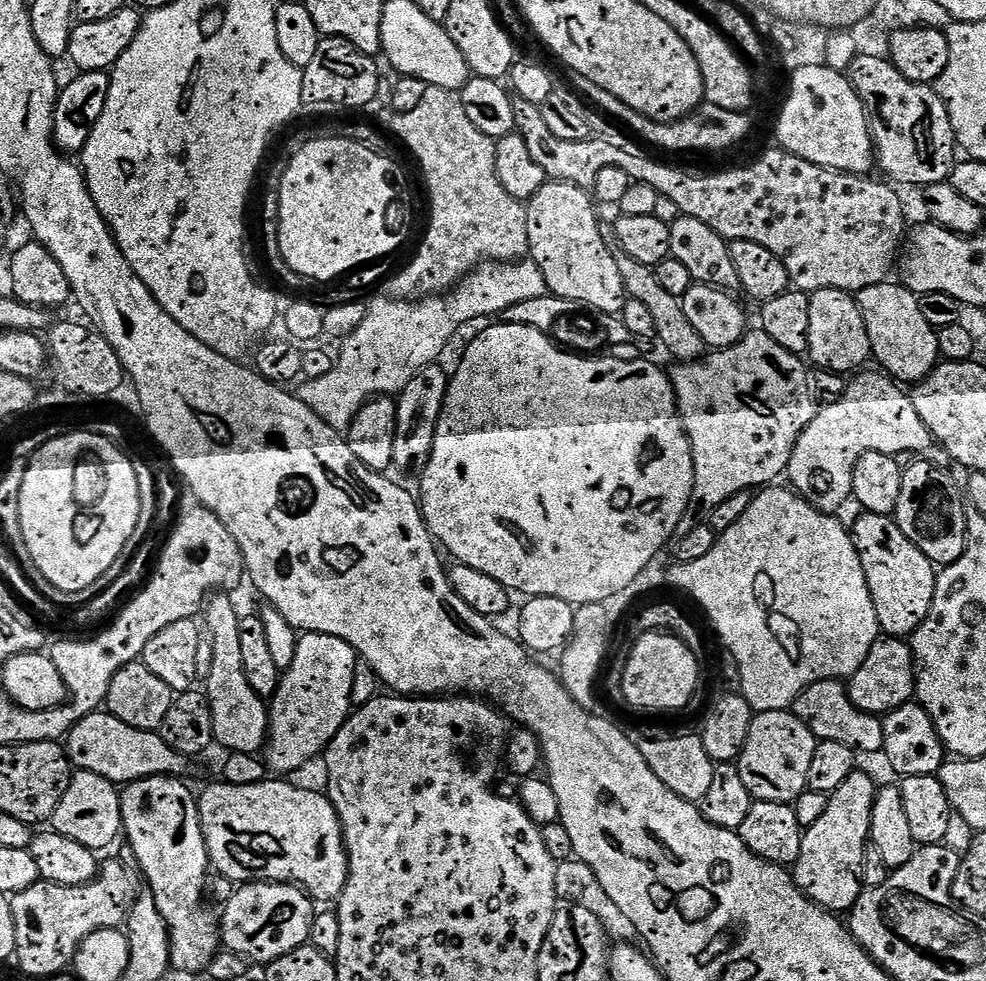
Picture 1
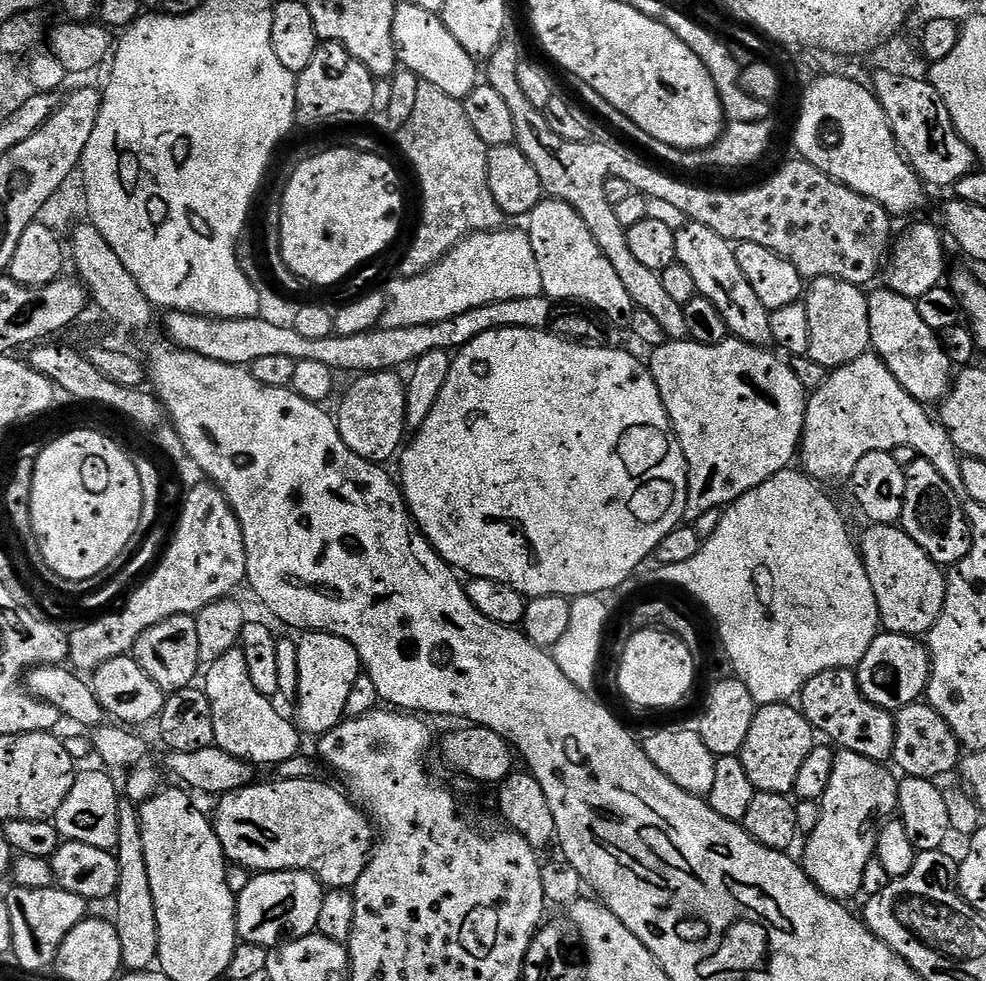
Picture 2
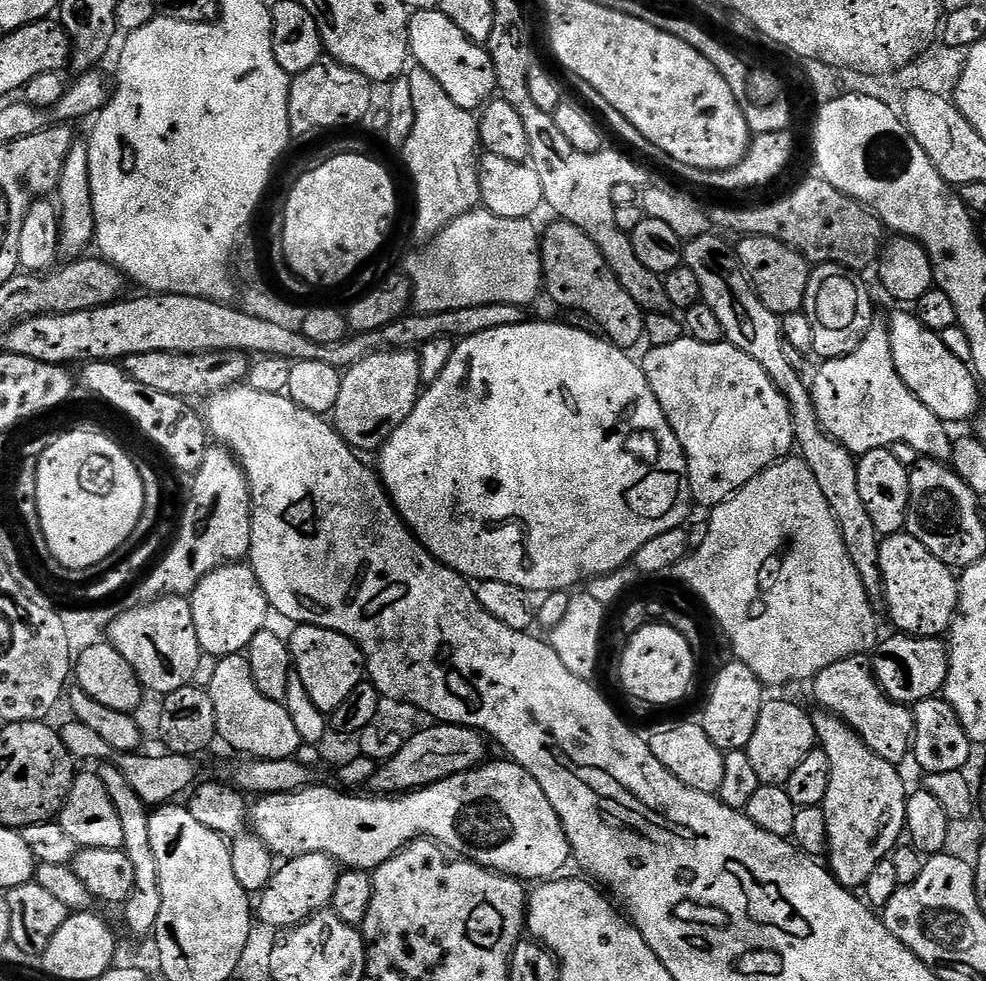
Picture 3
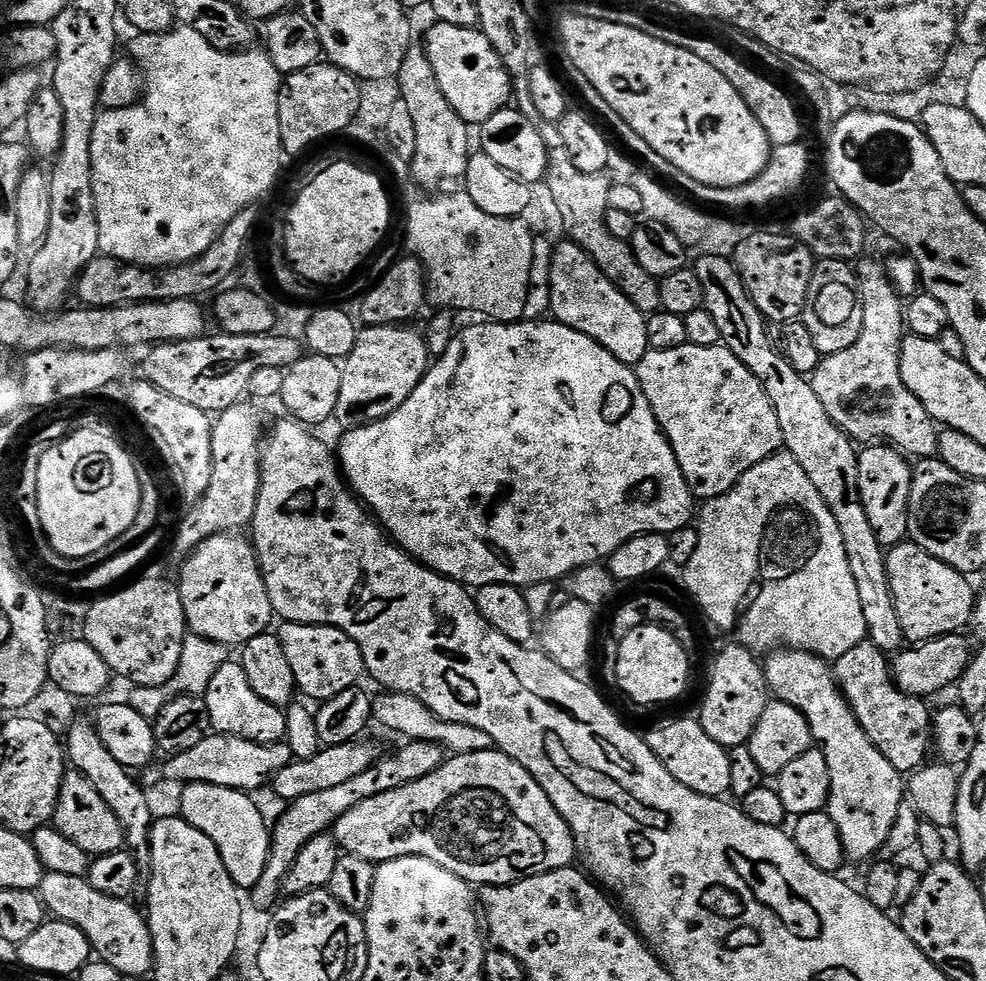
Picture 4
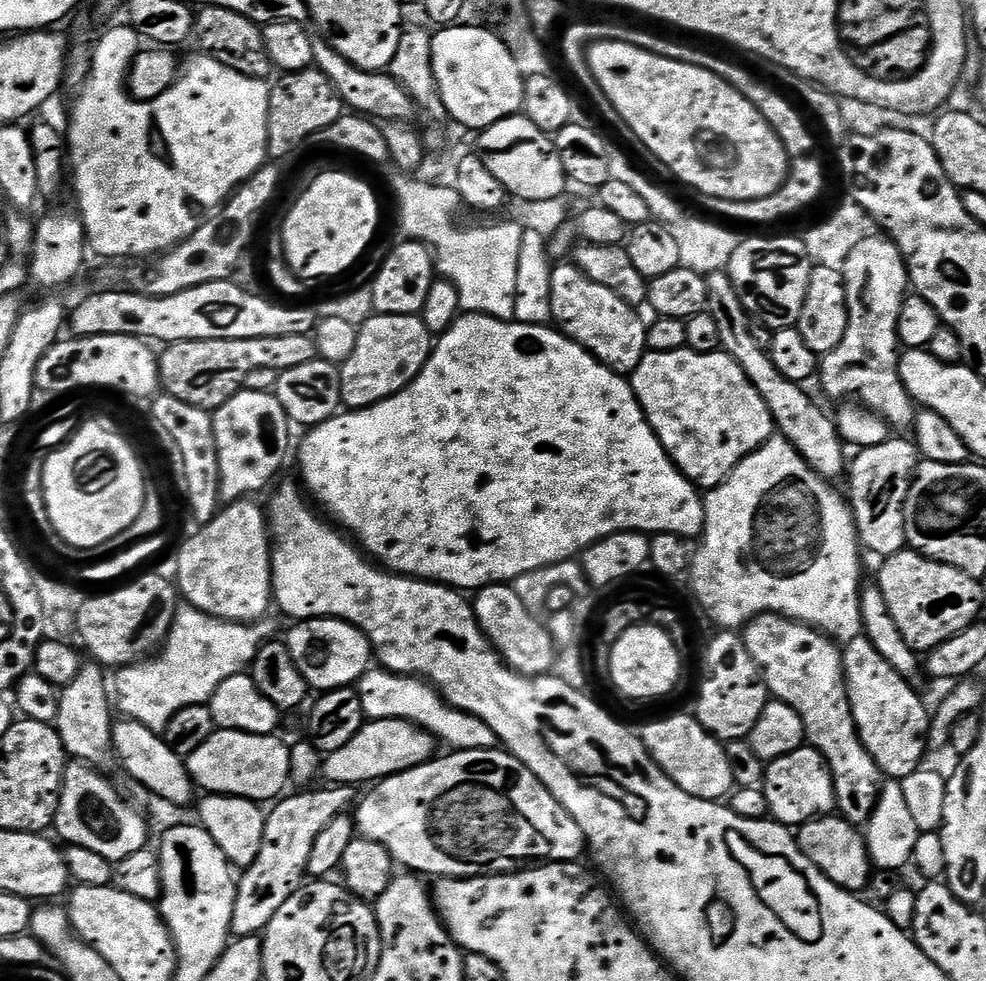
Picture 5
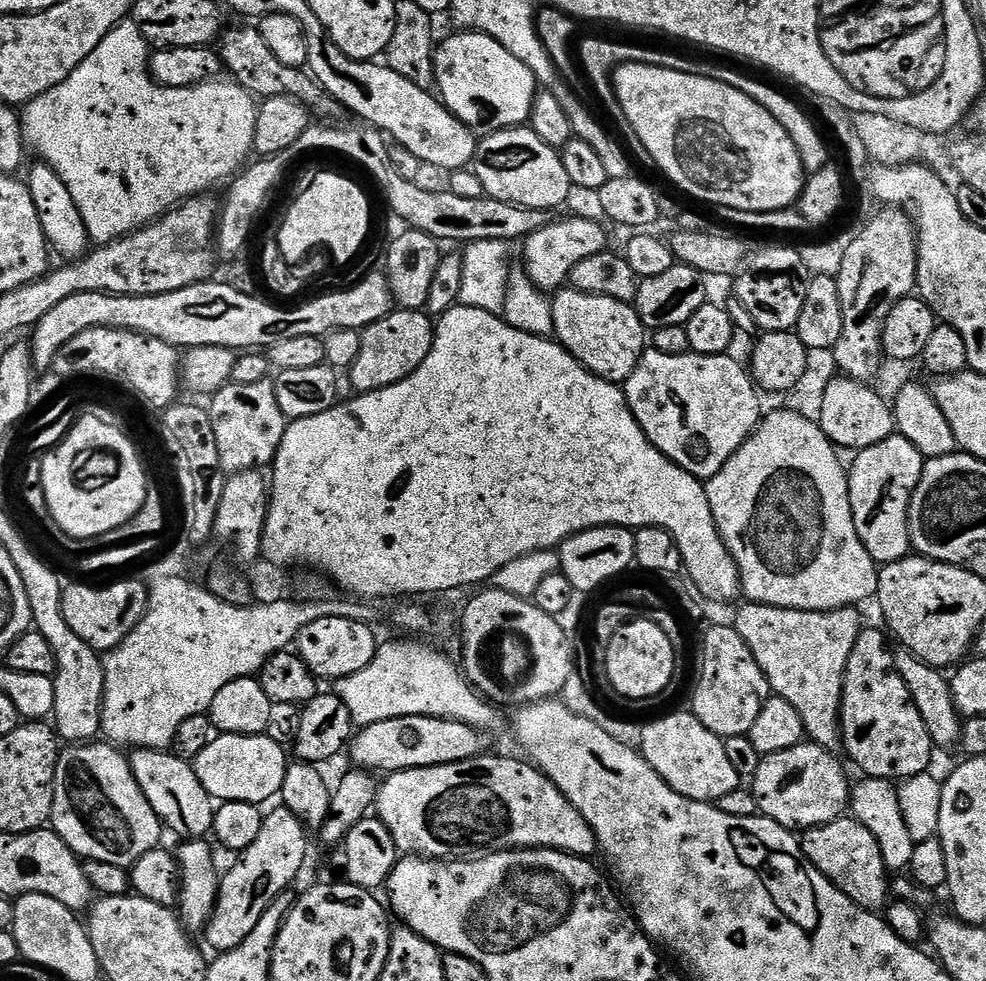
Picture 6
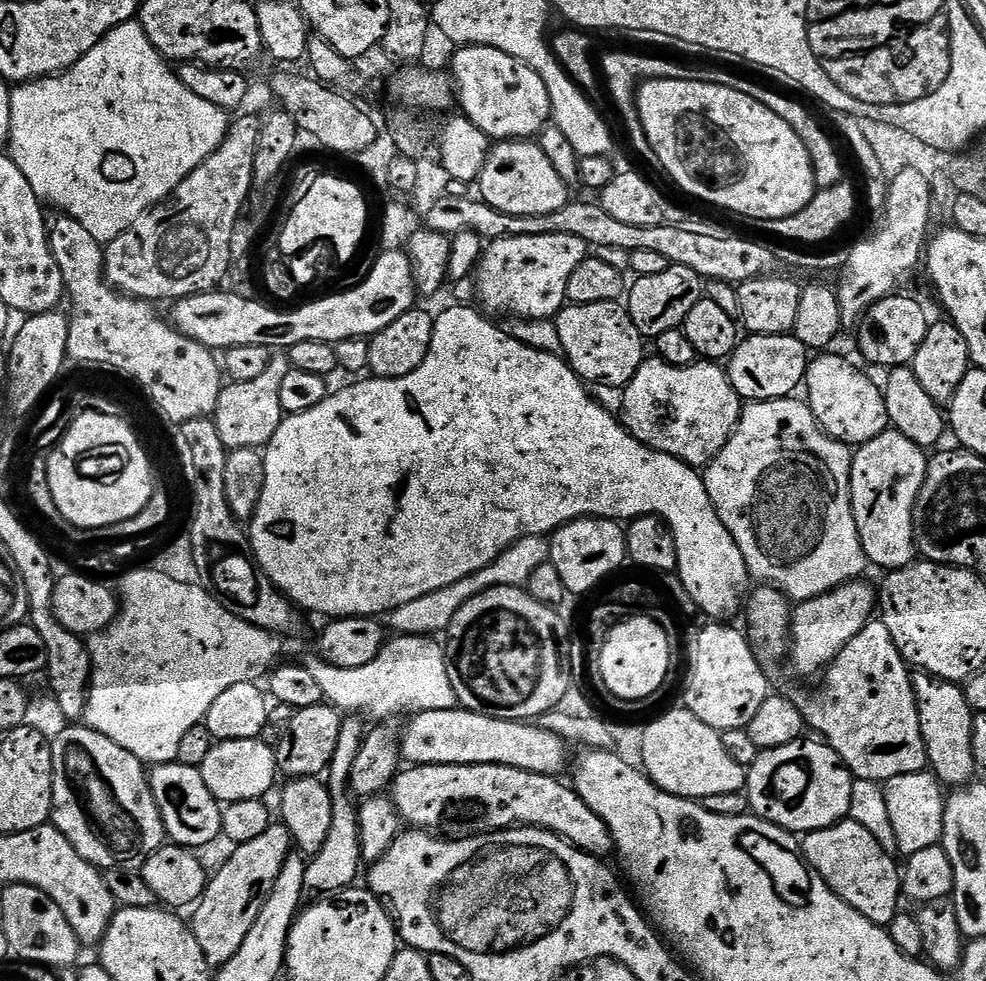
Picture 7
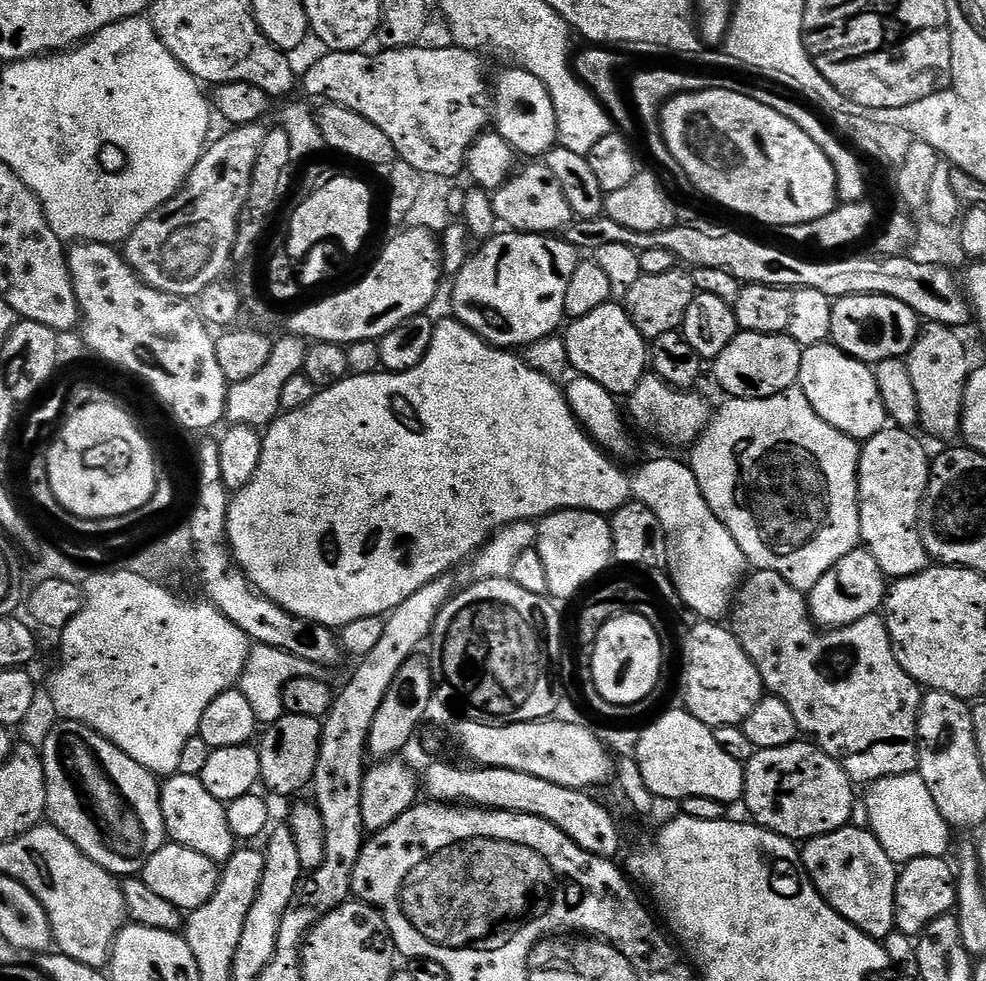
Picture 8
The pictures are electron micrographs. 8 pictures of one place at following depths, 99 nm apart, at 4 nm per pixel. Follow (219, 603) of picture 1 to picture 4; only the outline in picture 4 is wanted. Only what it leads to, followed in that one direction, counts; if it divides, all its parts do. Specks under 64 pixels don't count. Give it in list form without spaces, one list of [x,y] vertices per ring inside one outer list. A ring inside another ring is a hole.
[[[229,662],[220,667],[218,674],[210,680],[203,698],[210,710],[210,722],[217,733],[258,744],[278,743],[288,735],[285,713],[266,702],[266,698],[258,698],[258,694],[254,694],[254,686],[250,686],[250,678],[246,678],[246,670],[238,662]]]

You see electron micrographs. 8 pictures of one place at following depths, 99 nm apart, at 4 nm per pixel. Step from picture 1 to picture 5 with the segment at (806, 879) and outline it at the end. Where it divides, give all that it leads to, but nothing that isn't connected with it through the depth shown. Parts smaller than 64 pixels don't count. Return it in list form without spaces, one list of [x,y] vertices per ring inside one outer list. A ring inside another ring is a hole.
[[[765,612],[749,620],[742,629],[746,650],[764,677],[768,691],[786,706],[798,710],[804,727],[804,739],[824,756],[836,791],[839,815],[857,826],[867,825],[879,802],[882,773],[878,762],[862,746],[844,684],[844,654],[831,636],[799,624],[786,616]]]

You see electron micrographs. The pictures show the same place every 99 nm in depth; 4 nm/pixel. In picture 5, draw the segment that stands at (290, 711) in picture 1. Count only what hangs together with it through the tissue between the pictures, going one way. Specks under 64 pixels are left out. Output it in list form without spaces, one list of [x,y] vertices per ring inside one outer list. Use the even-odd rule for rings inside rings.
[[[302,620],[291,625],[293,628],[286,635],[286,643],[298,670],[302,670],[302,678],[306,678],[309,689],[317,693],[332,692],[336,688],[351,688],[363,678],[373,667],[374,649],[368,636],[360,628],[348,624],[344,620]]]

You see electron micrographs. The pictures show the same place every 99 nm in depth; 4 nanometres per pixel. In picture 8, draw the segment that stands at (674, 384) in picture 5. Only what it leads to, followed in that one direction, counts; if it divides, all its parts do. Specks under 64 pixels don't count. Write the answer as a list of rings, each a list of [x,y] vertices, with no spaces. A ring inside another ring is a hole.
[[[646,374],[638,382],[638,386],[626,397],[626,412],[631,423],[649,432],[656,440],[664,444],[685,444],[691,446],[699,440],[710,419],[710,408],[696,390],[675,388],[667,384],[662,377]]]

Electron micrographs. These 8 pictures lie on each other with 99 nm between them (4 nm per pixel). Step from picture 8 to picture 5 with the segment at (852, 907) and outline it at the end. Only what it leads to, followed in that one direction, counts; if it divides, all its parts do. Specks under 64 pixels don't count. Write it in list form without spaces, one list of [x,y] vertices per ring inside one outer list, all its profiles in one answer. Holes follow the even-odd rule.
[[[839,814],[817,816],[814,820],[807,820],[795,829],[794,835],[802,854],[810,858],[830,878],[830,882],[837,884],[853,894],[860,894],[869,887],[874,875],[874,867],[871,856],[868,853],[868,843],[865,833],[857,825],[845,820]]]

